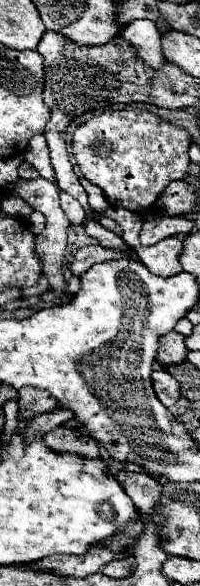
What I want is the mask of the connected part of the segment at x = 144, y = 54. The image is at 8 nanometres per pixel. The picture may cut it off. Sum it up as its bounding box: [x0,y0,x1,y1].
[115,19,167,69]

